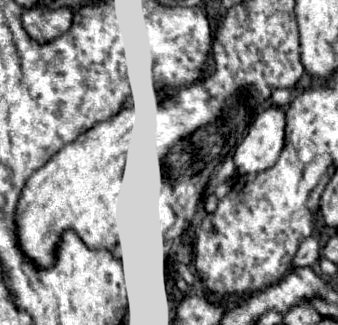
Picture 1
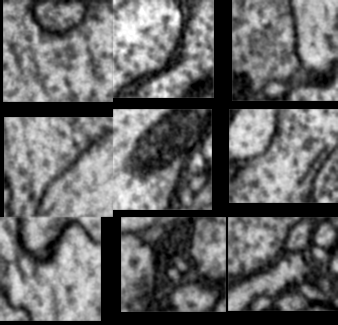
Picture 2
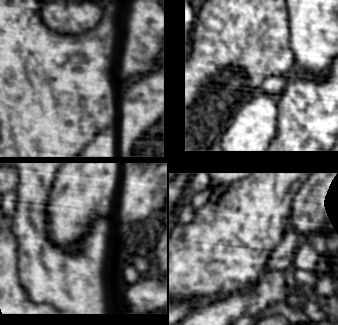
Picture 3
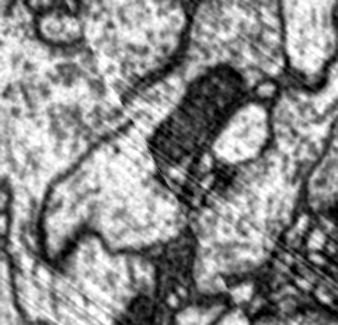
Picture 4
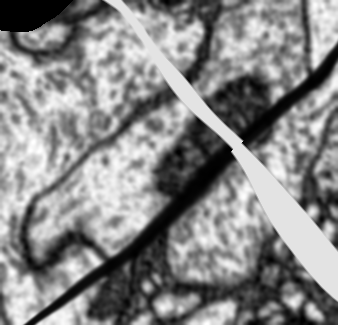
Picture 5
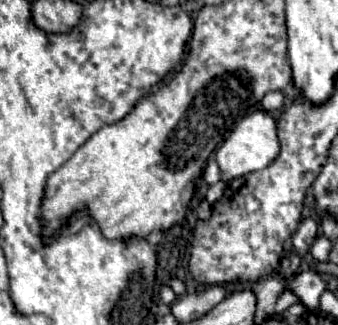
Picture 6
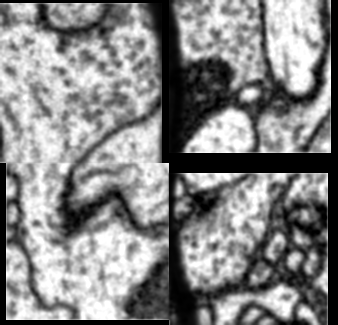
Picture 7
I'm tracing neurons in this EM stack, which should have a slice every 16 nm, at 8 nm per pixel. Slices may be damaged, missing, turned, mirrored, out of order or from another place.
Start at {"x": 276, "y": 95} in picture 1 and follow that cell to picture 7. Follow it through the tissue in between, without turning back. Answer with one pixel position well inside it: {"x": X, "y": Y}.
{"x": 250, "y": 95}

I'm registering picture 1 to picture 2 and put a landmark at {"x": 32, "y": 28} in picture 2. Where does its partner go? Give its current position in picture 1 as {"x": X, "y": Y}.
{"x": 20, "y": 35}

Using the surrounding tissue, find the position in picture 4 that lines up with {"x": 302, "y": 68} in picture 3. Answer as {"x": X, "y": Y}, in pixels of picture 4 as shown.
{"x": 295, "y": 73}

